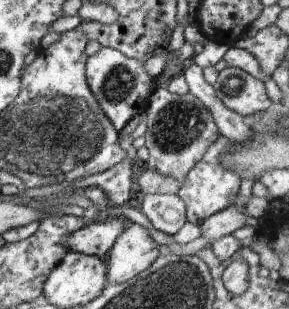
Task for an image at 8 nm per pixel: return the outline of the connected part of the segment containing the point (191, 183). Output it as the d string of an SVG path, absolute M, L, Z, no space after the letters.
M219 135L217 141L208 147L204 157L185 178L175 197L184 203L188 222L200 226L208 217L231 207L236 202L241 185L240 175L235 170L226 169L222 161L223 154L232 145L226 137Z

